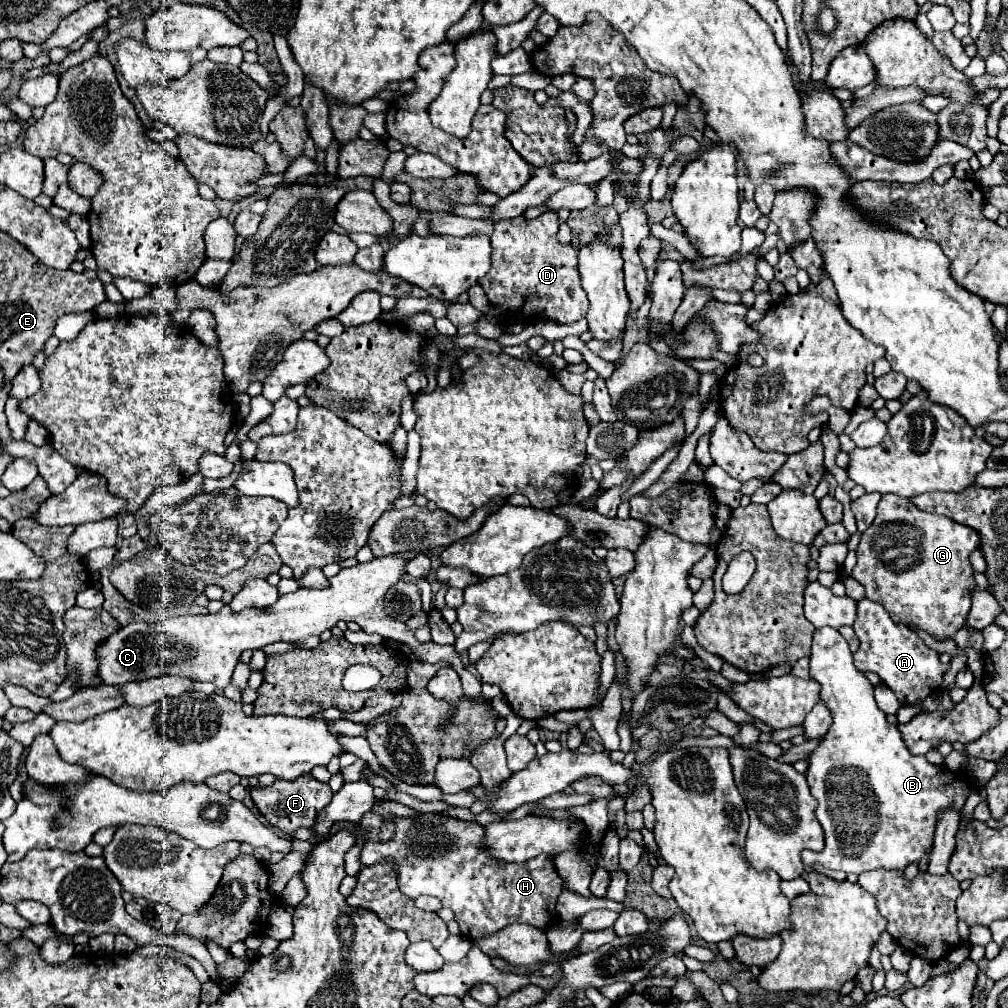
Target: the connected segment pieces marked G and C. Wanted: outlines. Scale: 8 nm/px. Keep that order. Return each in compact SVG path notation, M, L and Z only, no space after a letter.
M883 495L877 507L875 521L861 535L857 547L857 565L851 577L865 587L865 593L871 601L879 601L891 613L891 619L909 627L911 631L921 629L927 631L931 637L945 641L967 623L973 589L977 587L969 555L979 547L981 535L975 529L955 523L949 517L921 511L913 505L911 499L903 499L899 495Z
M397 555L375 557L369 563L341 569L335 577L329 579L331 585L327 589L301 587L295 593L281 595L279 601L267 609L243 609L241 613L235 613L229 605L225 605L221 611L207 615L175 615L157 623L133 621L97 645L97 677L105 685L125 685L157 675L181 673L195 681L211 681L219 689L225 689L231 683L233 669L245 649L261 649L263 645L275 641L303 641L309 635L321 635L337 621L355 621L366 633L378 633L386 639L407 643L413 651L413 657L419 661L451 663L459 677L463 677L461 683L465 695L473 699L485 699L481 693L481 681L465 679L467 671L461 663L461 655L455 651L455 645L419 643L415 641L414 632L405 627L405 623L393 621L383 613L383 597L387 589L405 573L405 565L407 561Z

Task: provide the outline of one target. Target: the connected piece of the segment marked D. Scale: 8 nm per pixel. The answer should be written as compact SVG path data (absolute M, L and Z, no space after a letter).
M543 213L537 219L501 219L495 223L495 233L491 237L491 269L485 277L479 279L479 285L483 287L487 299L491 305L499 305L507 309L509 313L519 313L525 317L531 317L535 313L545 315L547 319L553 319L557 323L575 323L583 319L583 315L589 309L589 303L583 299L583 289L578 272L578 254L571 249L571 245L561 245L557 241L557 213Z

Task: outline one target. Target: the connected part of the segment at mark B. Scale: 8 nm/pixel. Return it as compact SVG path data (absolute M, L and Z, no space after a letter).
M815 629L811 647L811 677L821 683L821 699L833 711L833 725L819 749L811 753L809 769L805 773L811 795L815 795L819 803L815 813L825 831L825 849L819 853L803 851L803 863L809 869L813 865L821 865L857 875L871 869L905 871L907 865L919 863L923 857L931 855L937 815L949 809L961 811L971 795L973 779L967 775L967 771L951 771L943 765L929 763L925 757L909 753L897 725L891 725L885 719L885 713L877 707L873 685L861 671L855 669L851 649L837 629Z

